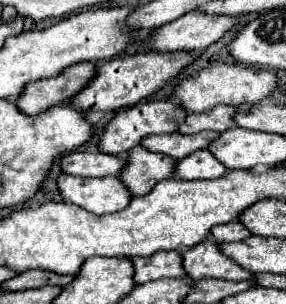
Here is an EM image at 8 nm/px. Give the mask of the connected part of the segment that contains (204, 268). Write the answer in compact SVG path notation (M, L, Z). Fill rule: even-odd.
M208 239L196 245L196 249L182 251L184 257L184 269L188 277L194 281L204 277L216 277L216 279L228 279L228 281L246 281L252 279L254 273L240 267L236 261L226 257L216 241Z

